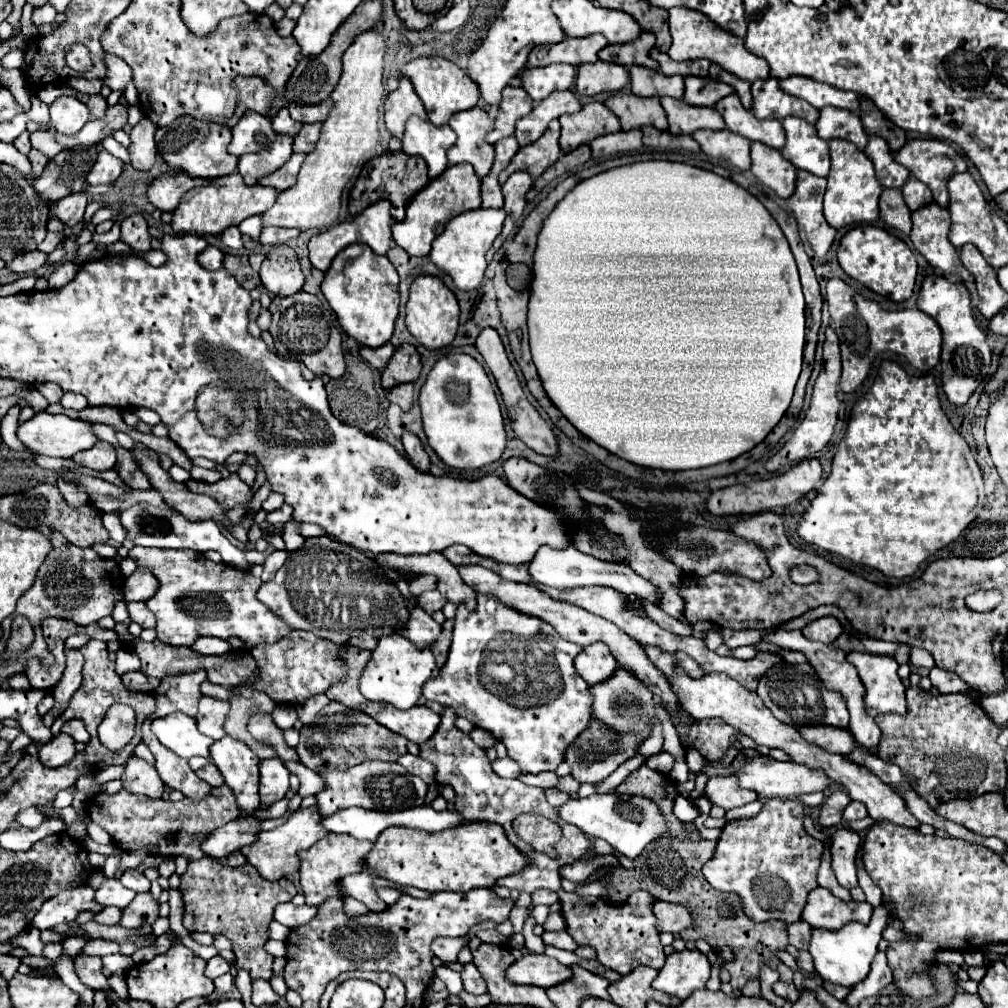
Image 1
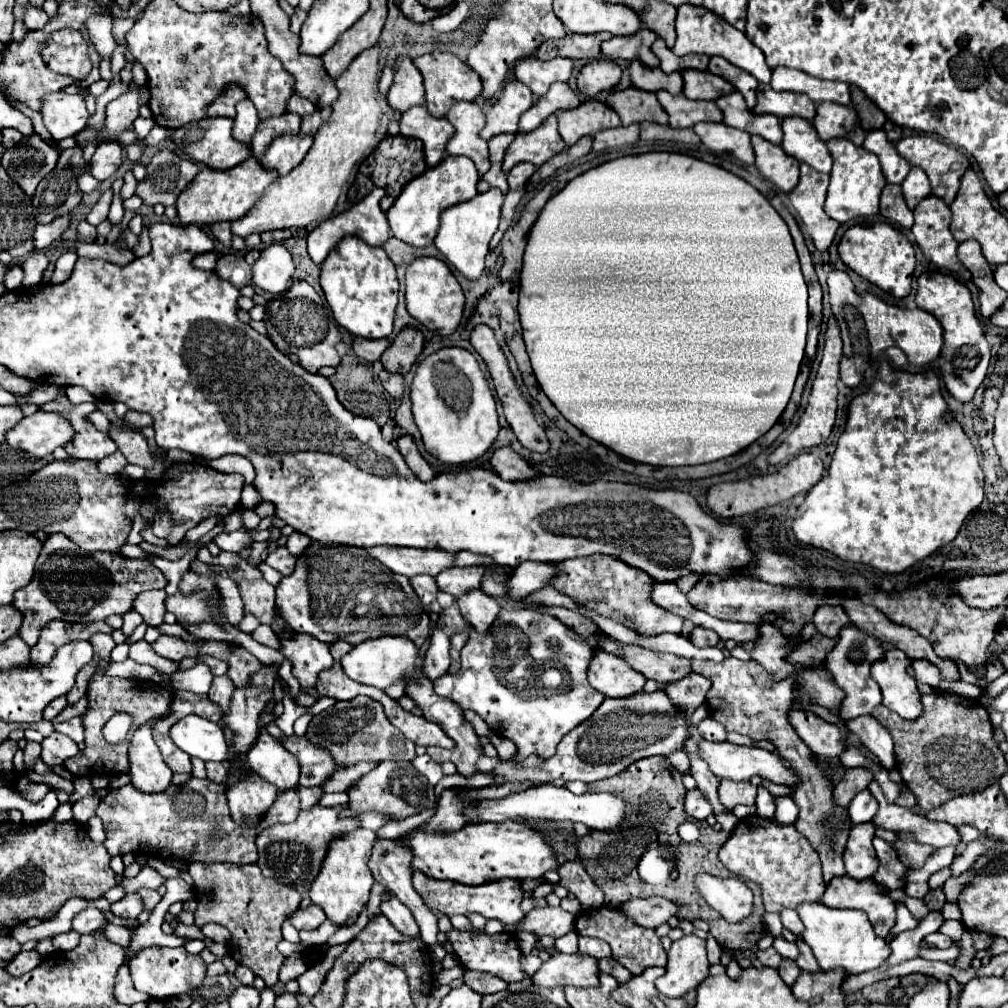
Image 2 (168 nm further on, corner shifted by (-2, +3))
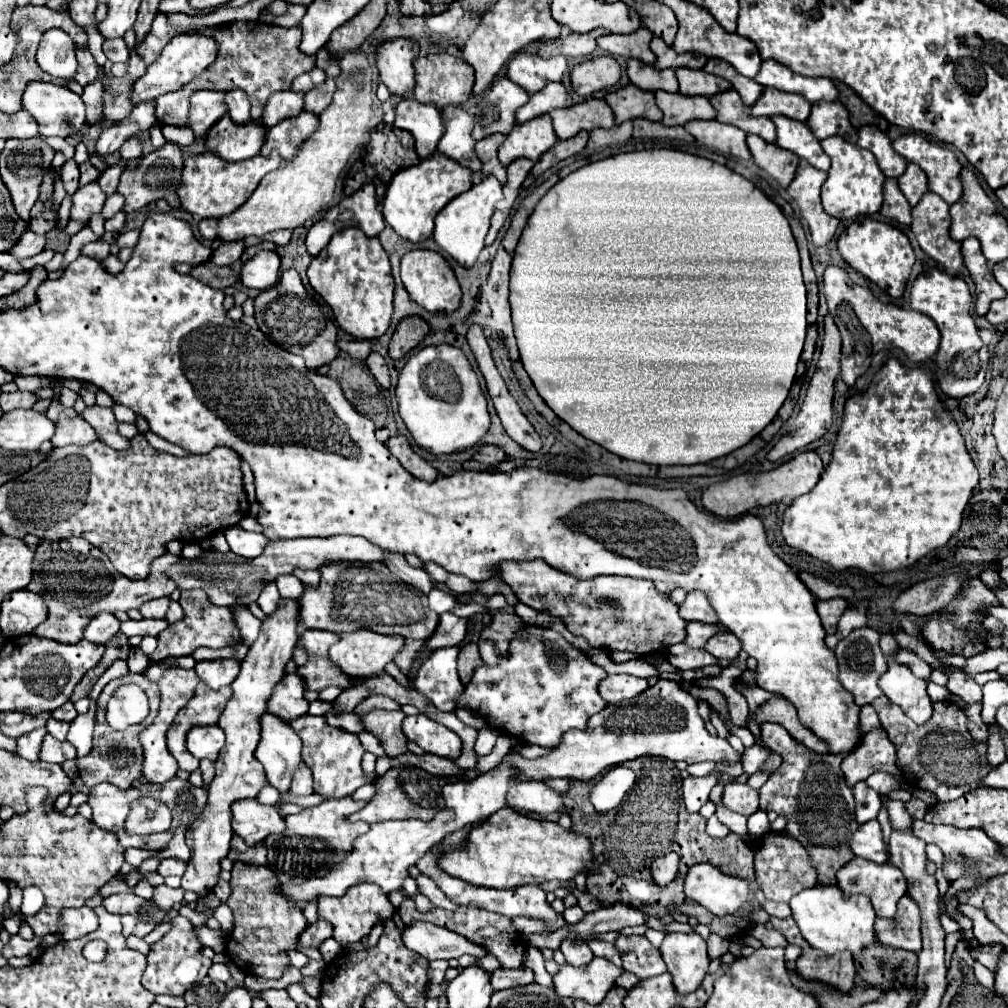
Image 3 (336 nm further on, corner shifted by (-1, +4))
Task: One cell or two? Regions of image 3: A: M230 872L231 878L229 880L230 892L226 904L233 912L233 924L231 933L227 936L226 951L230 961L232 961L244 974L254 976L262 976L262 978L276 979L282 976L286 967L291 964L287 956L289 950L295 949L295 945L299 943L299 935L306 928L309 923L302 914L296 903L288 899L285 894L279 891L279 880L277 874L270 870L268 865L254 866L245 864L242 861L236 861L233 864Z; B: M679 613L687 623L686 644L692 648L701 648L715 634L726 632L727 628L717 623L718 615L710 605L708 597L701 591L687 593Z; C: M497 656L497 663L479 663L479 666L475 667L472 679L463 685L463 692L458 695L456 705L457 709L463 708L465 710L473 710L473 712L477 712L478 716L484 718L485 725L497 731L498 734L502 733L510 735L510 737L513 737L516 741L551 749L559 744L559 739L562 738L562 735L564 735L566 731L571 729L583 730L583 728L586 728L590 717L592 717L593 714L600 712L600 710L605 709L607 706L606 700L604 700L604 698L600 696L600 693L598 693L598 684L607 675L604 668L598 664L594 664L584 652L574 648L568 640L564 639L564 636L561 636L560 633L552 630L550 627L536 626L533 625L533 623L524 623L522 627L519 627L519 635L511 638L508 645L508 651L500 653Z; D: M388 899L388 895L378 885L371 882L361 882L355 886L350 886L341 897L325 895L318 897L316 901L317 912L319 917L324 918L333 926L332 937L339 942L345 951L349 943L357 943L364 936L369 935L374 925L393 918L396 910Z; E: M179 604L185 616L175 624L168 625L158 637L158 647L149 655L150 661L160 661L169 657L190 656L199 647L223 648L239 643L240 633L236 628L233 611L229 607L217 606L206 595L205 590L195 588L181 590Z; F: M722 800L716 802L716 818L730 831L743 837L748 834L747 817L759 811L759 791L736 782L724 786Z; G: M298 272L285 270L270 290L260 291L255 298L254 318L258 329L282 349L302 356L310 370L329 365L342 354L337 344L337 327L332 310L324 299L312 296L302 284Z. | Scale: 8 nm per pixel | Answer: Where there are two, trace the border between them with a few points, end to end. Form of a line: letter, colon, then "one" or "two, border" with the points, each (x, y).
A: one
B: two, border (687, 623), (692, 620), (716, 623)
C: one
D: one
E: one
F: two, border (721, 803), (734, 812), (742, 813), (746, 817)
G: one

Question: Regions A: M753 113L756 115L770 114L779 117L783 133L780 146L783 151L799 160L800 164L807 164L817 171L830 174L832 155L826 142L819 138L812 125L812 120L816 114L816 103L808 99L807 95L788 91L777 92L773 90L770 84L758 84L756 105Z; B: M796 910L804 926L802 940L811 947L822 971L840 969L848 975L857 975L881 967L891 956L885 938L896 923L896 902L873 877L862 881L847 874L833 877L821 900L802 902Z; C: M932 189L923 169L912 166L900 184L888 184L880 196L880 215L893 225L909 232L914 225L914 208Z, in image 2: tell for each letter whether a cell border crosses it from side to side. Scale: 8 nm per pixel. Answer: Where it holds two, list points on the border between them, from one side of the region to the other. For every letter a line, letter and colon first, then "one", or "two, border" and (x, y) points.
A: two, border (780, 120), (785, 116), (800, 116), (811, 122)
B: two, border (819, 900), (828, 907), (861, 910), (867, 916), (873, 930), (884, 938)
C: two, border (900, 183), (904, 201), (913, 210)

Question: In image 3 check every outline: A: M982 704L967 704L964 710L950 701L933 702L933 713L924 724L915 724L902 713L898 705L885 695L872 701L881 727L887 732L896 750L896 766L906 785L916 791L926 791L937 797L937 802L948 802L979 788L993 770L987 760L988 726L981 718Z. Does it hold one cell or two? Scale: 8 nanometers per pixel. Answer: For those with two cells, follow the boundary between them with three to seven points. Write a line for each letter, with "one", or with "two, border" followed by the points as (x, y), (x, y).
A: two, border (964, 710), (967, 717), (965, 722), (967, 731), (977, 741), (986, 742)

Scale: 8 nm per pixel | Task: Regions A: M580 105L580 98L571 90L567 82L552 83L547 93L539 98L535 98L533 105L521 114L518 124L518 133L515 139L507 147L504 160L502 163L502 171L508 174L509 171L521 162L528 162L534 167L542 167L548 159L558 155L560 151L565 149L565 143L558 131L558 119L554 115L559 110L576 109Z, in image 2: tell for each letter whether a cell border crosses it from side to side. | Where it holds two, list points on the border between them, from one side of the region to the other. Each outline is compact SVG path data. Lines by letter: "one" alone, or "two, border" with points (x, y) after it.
A: two, border (553, 114), (549, 114), (532, 130), (518, 131)

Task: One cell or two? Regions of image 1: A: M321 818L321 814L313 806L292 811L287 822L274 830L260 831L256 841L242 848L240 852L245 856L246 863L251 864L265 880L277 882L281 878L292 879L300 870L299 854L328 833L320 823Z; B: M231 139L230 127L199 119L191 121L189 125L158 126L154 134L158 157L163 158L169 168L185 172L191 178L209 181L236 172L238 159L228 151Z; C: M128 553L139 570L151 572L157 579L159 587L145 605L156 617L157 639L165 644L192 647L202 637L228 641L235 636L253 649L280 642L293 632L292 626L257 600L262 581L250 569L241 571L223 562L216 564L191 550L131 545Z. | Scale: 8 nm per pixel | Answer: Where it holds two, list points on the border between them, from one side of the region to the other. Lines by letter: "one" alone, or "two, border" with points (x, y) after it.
A: one
B: one
C: one

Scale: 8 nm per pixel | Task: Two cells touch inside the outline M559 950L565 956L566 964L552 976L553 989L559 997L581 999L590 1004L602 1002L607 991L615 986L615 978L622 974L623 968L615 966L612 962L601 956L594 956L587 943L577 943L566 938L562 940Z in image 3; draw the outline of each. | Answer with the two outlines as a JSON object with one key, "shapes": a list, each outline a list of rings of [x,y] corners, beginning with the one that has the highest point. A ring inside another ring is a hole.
{"shapes":[[[[566,938],[562,940],[559,950],[565,956],[566,962],[573,966],[586,966],[595,958],[594,953],[590,951],[587,943],[577,943],[571,939]]],[[[601,956],[592,958],[586,966],[573,966],[566,962],[552,976],[553,989],[559,997],[581,999],[590,1004],[602,1002],[607,991],[615,986],[615,978],[623,968]]]]}

